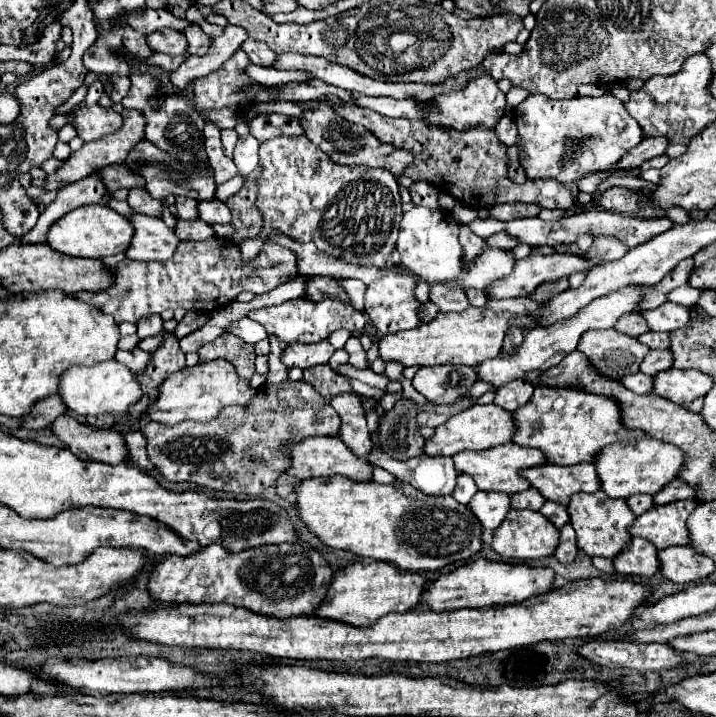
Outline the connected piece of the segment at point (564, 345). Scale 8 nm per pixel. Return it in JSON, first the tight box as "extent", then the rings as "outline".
{"extent":[475,289,645,389],"outline":[[[619,289],[619,293],[609,293],[607,296],[593,300],[589,305],[581,309],[579,313],[575,313],[573,317],[557,321],[555,325],[551,325],[547,329],[539,329],[539,327],[529,329],[525,333],[523,343],[515,349],[515,353],[511,353],[511,355],[501,353],[501,355],[497,355],[493,359],[483,361],[483,365],[477,365],[475,367],[477,379],[493,385],[495,389],[499,389],[499,387],[507,385],[509,381],[521,379],[523,375],[527,375],[531,371],[547,371],[551,367],[557,367],[571,351],[575,351],[575,347],[579,343],[579,337],[585,331],[589,331],[589,329],[611,329],[617,319],[625,313],[631,313],[634,310],[635,305],[643,299],[643,293],[645,293],[645,289],[643,291]]]}

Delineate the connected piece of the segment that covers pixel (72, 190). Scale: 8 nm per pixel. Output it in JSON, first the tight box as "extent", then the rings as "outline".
{"extent":[21,175,109,243],"outline":[[[91,175],[83,181],[77,181],[75,185],[67,187],[67,189],[61,189],[57,193],[55,201],[51,205],[47,205],[45,211],[41,213],[35,229],[31,229],[27,235],[23,235],[21,241],[23,243],[45,243],[43,237],[47,237],[47,229],[55,219],[63,217],[67,211],[73,211],[77,207],[101,203],[105,195],[109,195],[109,191],[99,175]]]}

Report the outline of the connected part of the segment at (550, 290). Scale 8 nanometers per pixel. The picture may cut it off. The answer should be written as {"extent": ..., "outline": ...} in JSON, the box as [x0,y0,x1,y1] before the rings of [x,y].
{"extent":[531,277,569,303],"outline":[[[561,277],[559,281],[539,285],[539,289],[535,289],[535,293],[531,293],[531,299],[535,299],[537,303],[543,303],[543,301],[549,301],[551,297],[559,295],[559,293],[565,291],[567,287],[569,287],[569,279],[567,279],[567,277]]]}

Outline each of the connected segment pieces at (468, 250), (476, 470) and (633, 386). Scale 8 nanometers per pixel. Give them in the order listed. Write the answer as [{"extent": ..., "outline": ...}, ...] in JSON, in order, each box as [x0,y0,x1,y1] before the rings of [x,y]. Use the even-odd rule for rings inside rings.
[{"extent":[459,225,487,269],"outline":[[[461,225],[459,231],[459,243],[463,247],[463,267],[467,269],[471,263],[475,263],[475,259],[487,249],[487,243],[477,237],[475,233],[471,233],[471,229],[467,225]]]},{"extent":[453,443,545,495],"outline":[[[505,443],[505,445],[493,447],[493,449],[485,449],[485,451],[461,451],[461,453],[453,455],[453,461],[455,461],[457,473],[473,477],[479,491],[501,491],[507,495],[529,487],[527,481],[523,481],[519,477],[521,469],[545,463],[543,455],[537,453],[537,449],[527,449],[527,447],[521,447],[515,443]]]},{"extent":[621,373,653,395],"outline":[[[635,373],[631,377],[623,377],[621,381],[629,391],[635,391],[635,393],[643,393],[643,395],[649,395],[653,393],[653,381],[651,377],[643,375],[643,373]]]}]

